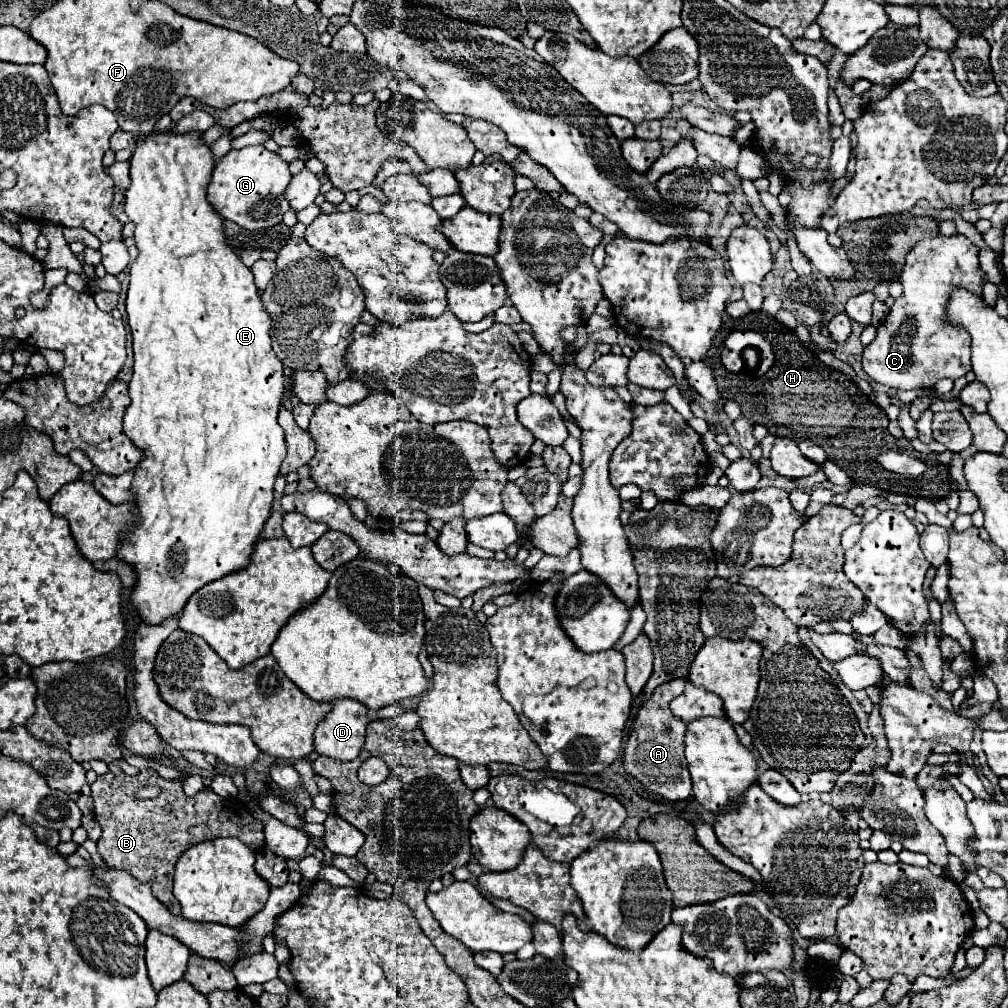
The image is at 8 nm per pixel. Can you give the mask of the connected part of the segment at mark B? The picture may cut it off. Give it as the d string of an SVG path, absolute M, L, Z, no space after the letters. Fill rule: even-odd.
M141 769L137 775L105 773L91 785L93 813L103 829L97 841L97 851L109 867L129 871L141 883L151 885L151 893L173 915L181 915L179 903L171 893L173 871L177 859L197 843L217 837L237 837L255 853L265 847L263 825L253 819L249 809L237 799L219 797L213 789L205 787L195 797L187 797L183 791L183 779L165 779L155 769ZM155 785L161 793L155 799L137 799L135 793L143 787Z

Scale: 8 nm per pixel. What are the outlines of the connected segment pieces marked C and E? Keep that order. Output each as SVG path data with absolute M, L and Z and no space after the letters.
M935 235L929 239L921 239L907 255L907 263L901 273L903 295L895 299L885 323L877 327L875 339L863 349L863 371L883 387L907 389L907 391L923 391L933 389L935 383L943 377L959 379L967 371L971 371L971 339L967 331L961 327L953 327L945 319L945 303L953 285L967 287L969 291L981 293L981 281L985 273L979 267L979 249L965 235Z
M201 131L151 133L137 141L137 147L129 163L131 163L131 185L125 191L125 213L135 223L135 245L139 249L139 257L131 263L131 269L129 269L131 279L129 279L129 291L127 291L127 317L129 317L129 327L133 333L135 367L133 367L133 377L129 383L131 405L125 411L123 431L139 449L143 449L145 459L137 465L135 479L133 479L137 515L133 515L133 519L129 521L125 529L127 539L119 547L117 557L135 567L137 585L131 595L131 603L139 611L139 617L145 623L155 625L171 615L179 615L187 599L205 583L211 583L215 579L221 579L233 571L247 567L253 545L257 543L259 533L271 515L269 511L273 505L273 483L287 455L283 429L277 423L277 413L279 413L281 399L285 393L287 377L283 373L285 371L283 363L277 359L275 351L271 349L271 337L269 337L271 317L261 303L257 285L253 283L253 273L249 267L245 267L239 255L227 243L227 237L223 231L225 219L221 219L215 207L211 207L211 203L207 201L207 185L211 179L211 171L215 167L215 159L209 145L203 141L203 133Z

